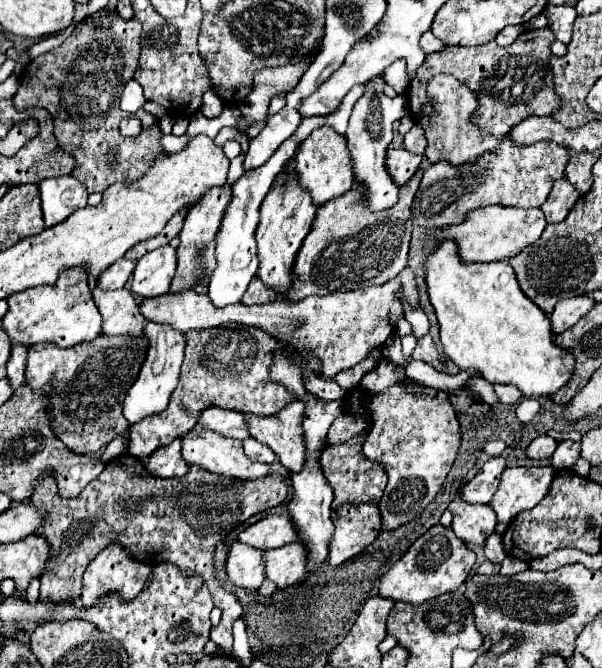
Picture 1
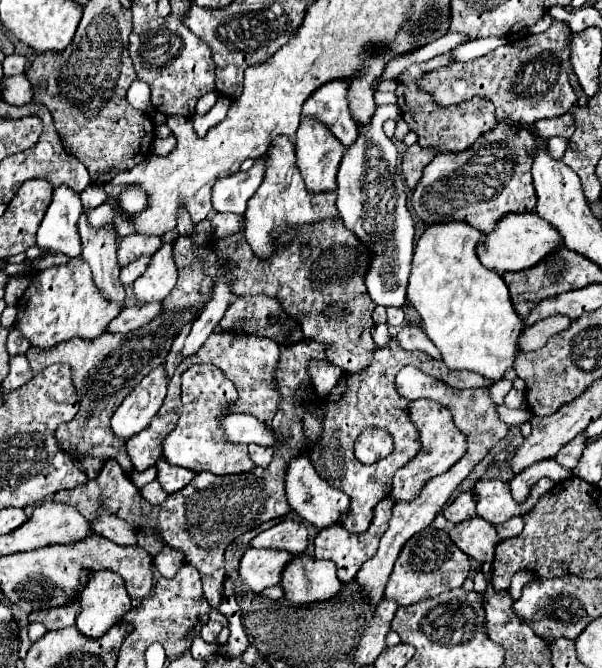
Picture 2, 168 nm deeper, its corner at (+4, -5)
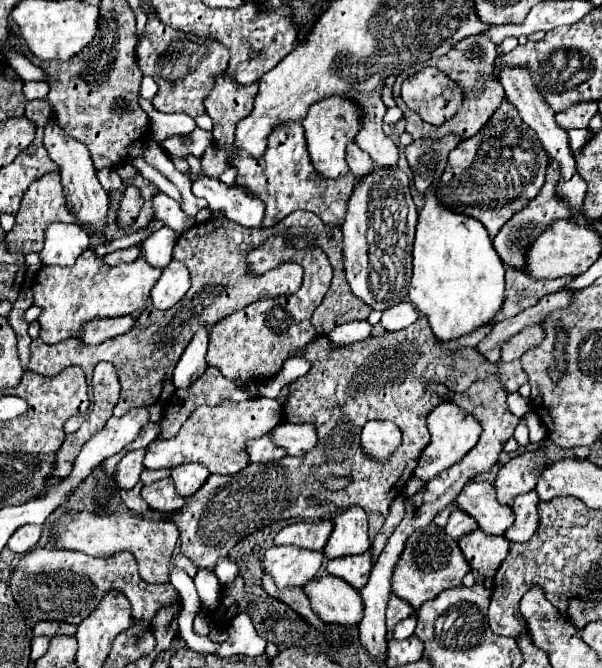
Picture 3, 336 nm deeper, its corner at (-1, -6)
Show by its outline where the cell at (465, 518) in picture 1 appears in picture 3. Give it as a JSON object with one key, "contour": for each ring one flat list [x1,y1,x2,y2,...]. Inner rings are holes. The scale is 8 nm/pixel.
{"contour":[[475,530,459,540,459,548,471,570,493,576,509,552,509,540,505,536,487,536]]}

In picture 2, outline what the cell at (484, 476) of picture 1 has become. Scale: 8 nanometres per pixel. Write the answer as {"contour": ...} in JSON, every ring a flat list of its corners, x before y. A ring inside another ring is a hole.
{"contour":[[472,491,460,493,460,495,454,499,454,503,450,503,450,505,444,509,442,515,450,521,450,525,456,525,456,523,460,523,460,521,464,521,464,519,474,517,474,515,476,515,476,497,474,497,474,493,472,493]]}

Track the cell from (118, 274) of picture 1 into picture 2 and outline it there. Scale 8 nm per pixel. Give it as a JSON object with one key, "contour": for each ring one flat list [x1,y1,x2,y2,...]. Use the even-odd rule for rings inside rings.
{"contour":[[140,257,138,261,132,261,130,265,120,269,120,283,122,285,130,285,134,283,146,269,146,261,150,261,150,257]]}

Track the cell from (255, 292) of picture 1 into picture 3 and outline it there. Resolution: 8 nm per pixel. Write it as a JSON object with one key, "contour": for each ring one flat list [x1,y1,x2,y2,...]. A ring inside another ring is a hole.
{"contour":[[321,264,319,272,309,272,309,276,303,278,299,292,291,296,263,298,239,312,229,314,211,332,207,364,215,366,229,380,273,378,287,358,303,354,303,348,315,340,317,332,311,324,311,316,315,308,321,304,329,284,331,264]]}

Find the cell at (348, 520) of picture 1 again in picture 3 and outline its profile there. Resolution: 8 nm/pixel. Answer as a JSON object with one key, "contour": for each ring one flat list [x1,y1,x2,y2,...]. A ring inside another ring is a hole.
{"contour":[[359,554,355,558,337,558,327,562,327,572,351,584,355,590,361,590,371,572,371,554]]}

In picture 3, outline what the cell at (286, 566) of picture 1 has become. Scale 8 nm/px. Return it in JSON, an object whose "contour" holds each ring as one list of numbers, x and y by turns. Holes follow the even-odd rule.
{"contour":[[325,576,311,580,305,586,305,594,311,600,311,608,329,624,359,626,363,618,361,594,347,586,341,578]]}

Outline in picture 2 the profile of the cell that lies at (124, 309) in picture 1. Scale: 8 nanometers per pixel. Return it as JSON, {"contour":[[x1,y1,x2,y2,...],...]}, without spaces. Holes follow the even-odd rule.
{"contour":[[82,215,78,221,78,231,82,237,82,259,92,269,94,285,98,287,100,295,108,303,116,303,118,307,124,307,126,291,118,281,118,261,116,261,116,235,110,231,96,231,86,223,86,217]]}

